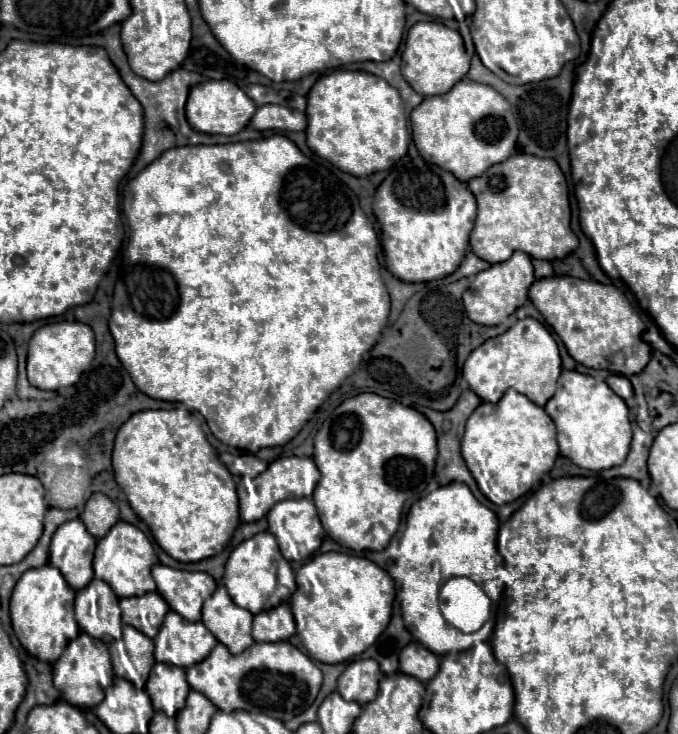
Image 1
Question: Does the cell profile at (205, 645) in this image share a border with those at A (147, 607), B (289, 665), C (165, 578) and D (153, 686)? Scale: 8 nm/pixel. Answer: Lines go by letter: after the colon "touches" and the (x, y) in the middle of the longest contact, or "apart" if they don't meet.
A: touches (161, 625)
B: touches (203, 659)
C: touches (184, 617)
D: touches (171, 663)

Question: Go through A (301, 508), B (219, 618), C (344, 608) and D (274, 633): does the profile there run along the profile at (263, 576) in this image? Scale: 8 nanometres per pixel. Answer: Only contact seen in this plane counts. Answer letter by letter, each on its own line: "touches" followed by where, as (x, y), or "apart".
A: touches (278, 546)
B: touches (234, 602)
C: touches (296, 586)
D: touches (271, 606)

